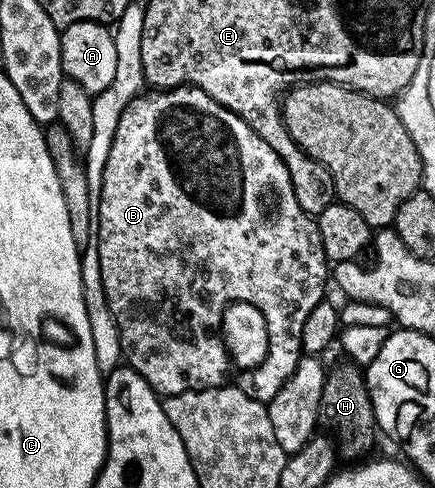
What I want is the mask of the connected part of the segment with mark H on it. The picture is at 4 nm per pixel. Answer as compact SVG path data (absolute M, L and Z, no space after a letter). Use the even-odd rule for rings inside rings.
M343 361L326 372L324 389L320 393L320 409L318 422L327 432L332 433L336 440L336 451L346 461L358 461L374 443L376 424L374 421L374 406L366 388L366 376L363 368L351 361ZM362 455L362 456L361 456Z

